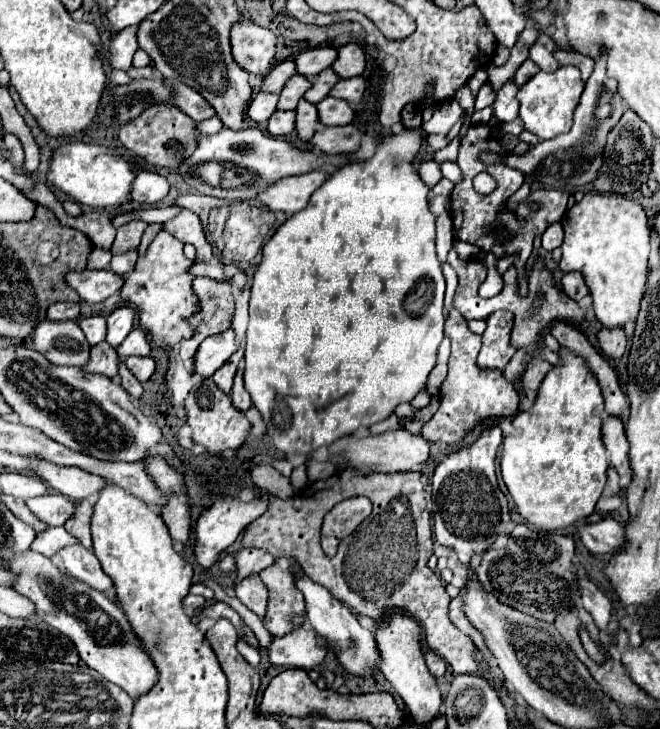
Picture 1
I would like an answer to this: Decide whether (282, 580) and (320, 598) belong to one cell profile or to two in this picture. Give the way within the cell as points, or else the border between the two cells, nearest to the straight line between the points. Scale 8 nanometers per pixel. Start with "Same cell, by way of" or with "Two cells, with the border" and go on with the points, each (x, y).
Two cells, with the border (296, 564), (293, 565), (293, 567), (291, 567), (291, 571), (293, 572), (295, 578), (295, 587), (303, 594), (303, 599), (305, 602), (304, 616)

